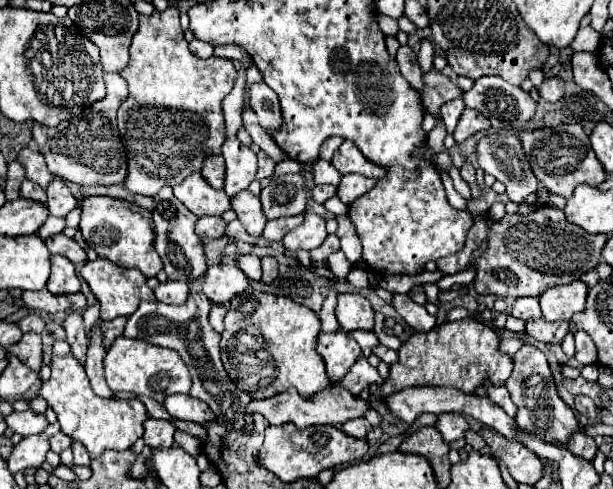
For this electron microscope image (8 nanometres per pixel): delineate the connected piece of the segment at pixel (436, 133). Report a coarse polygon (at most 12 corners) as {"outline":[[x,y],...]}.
{"outline":[[442,120],[428,133],[435,154],[447,150],[443,143],[448,133]]}

